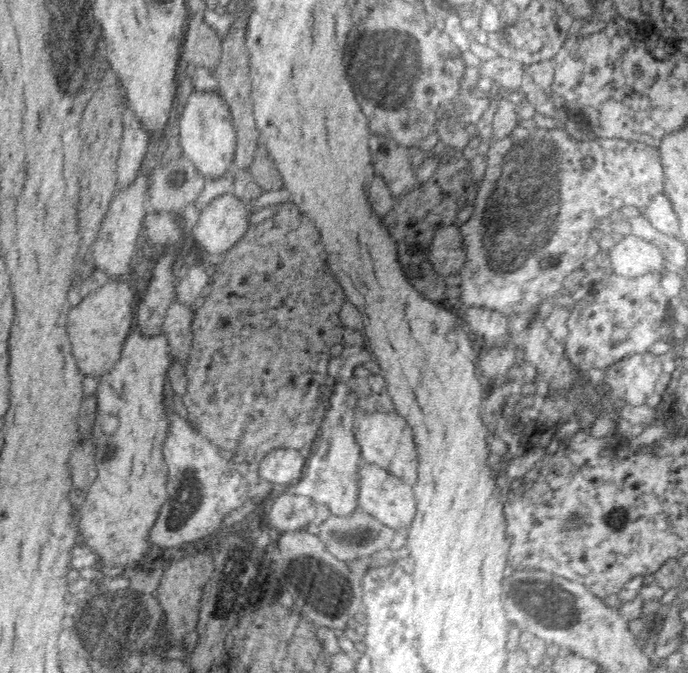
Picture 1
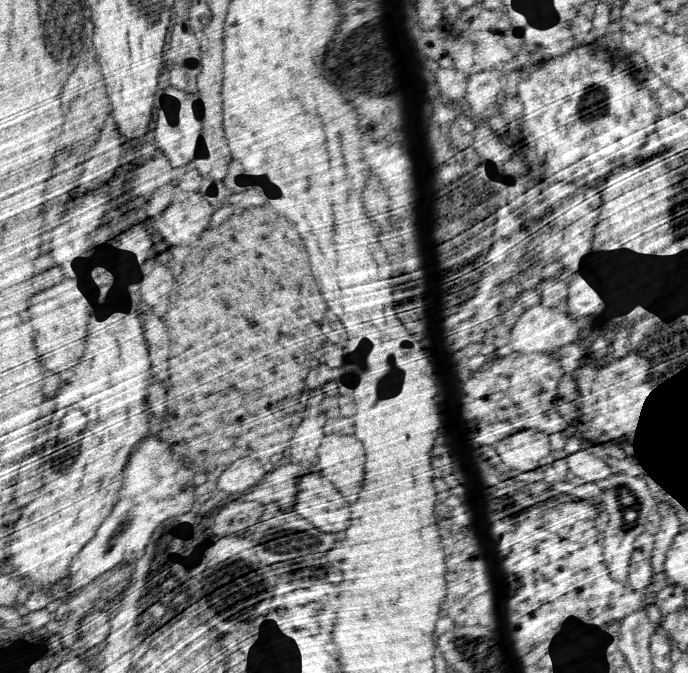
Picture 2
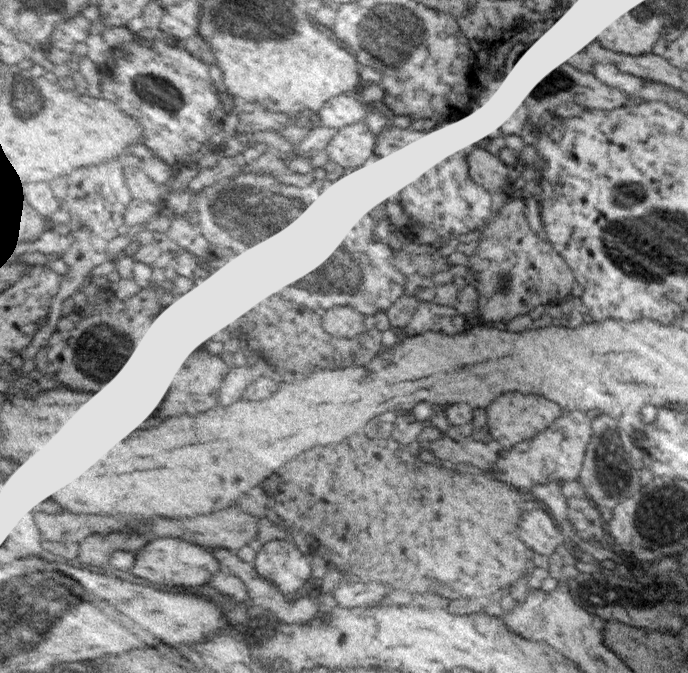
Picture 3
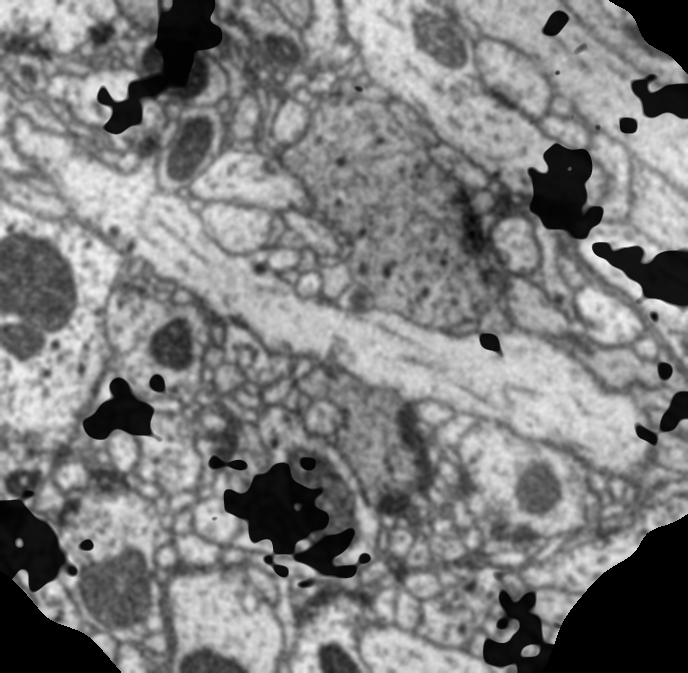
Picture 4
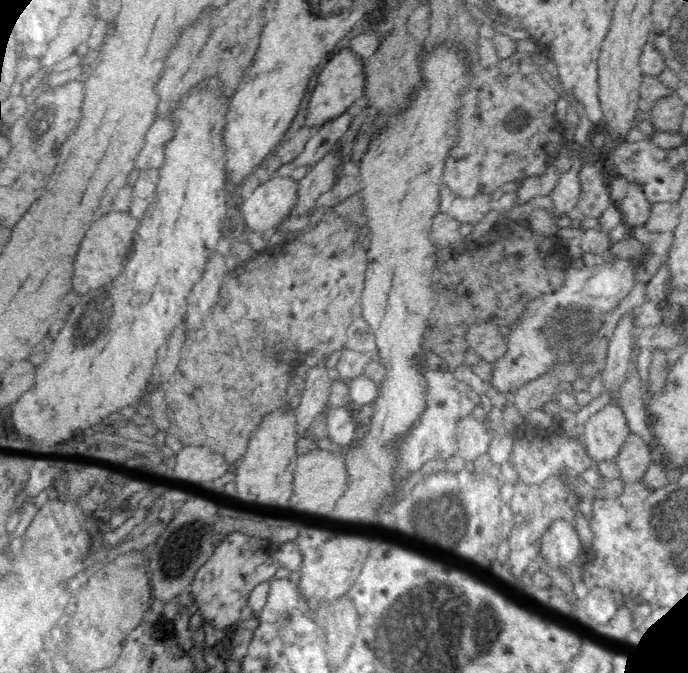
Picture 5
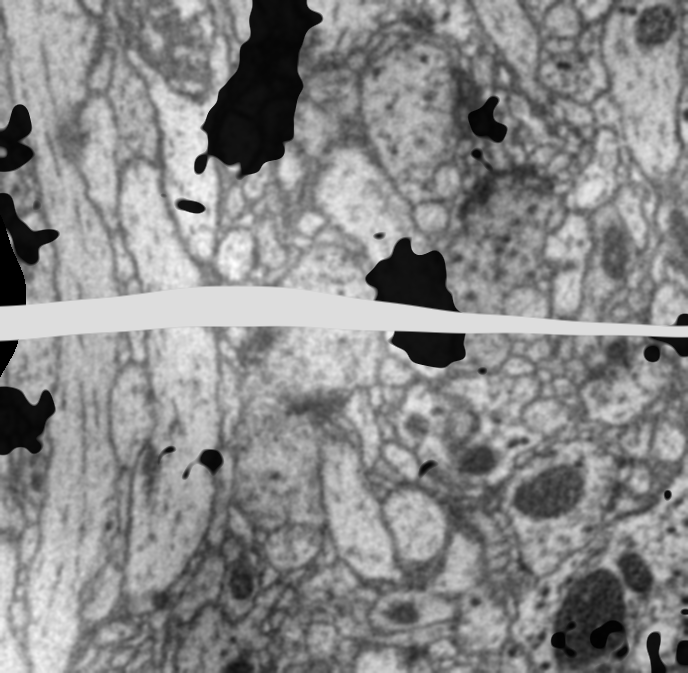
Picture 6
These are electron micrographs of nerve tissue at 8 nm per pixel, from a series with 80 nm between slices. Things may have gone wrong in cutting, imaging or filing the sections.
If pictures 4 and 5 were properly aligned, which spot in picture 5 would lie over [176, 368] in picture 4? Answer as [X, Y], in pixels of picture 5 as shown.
[466, 512]

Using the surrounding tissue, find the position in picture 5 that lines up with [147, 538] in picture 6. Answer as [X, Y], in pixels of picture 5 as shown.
[71, 367]

